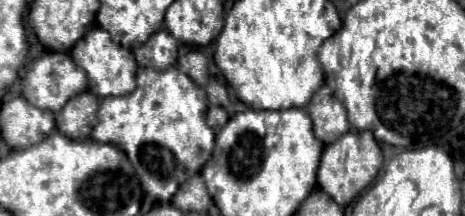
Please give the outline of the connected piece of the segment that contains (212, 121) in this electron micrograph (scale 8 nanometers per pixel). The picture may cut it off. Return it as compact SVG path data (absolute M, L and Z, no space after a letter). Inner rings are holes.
M222 107L208 109L208 125L210 127L222 127L226 121L228 121L228 113Z

